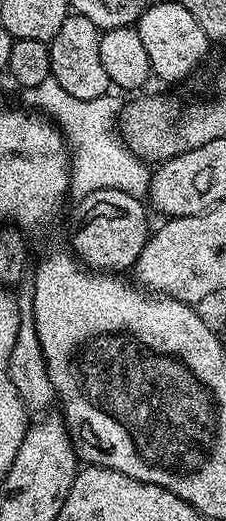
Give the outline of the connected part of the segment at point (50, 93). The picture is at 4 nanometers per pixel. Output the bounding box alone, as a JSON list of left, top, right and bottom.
[23,77,152,199]

